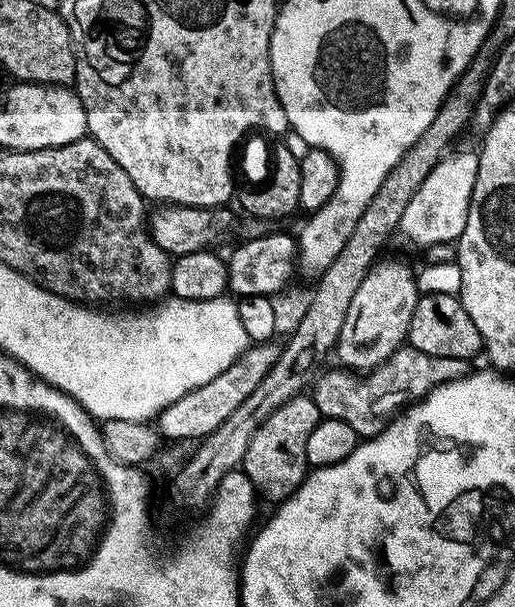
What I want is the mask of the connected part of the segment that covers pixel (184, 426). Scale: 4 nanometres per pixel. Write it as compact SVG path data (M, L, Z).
M270 342L248 346L247 350L237 357L237 361L233 361L229 369L217 373L213 381L205 381L205 385L185 393L185 397L177 397L173 405L160 411L157 416L157 430L160 436L164 440L198 441L213 433L213 429L217 429L217 425L221 425L221 421L225 421L225 417L229 417L229 413L233 413L233 409L237 409L237 405L241 405L241 401L245 401L245 397L249 397L253 389L257 389L257 381L261 381L261 377L269 373L277 354L276 348L273 349L271 346Z

